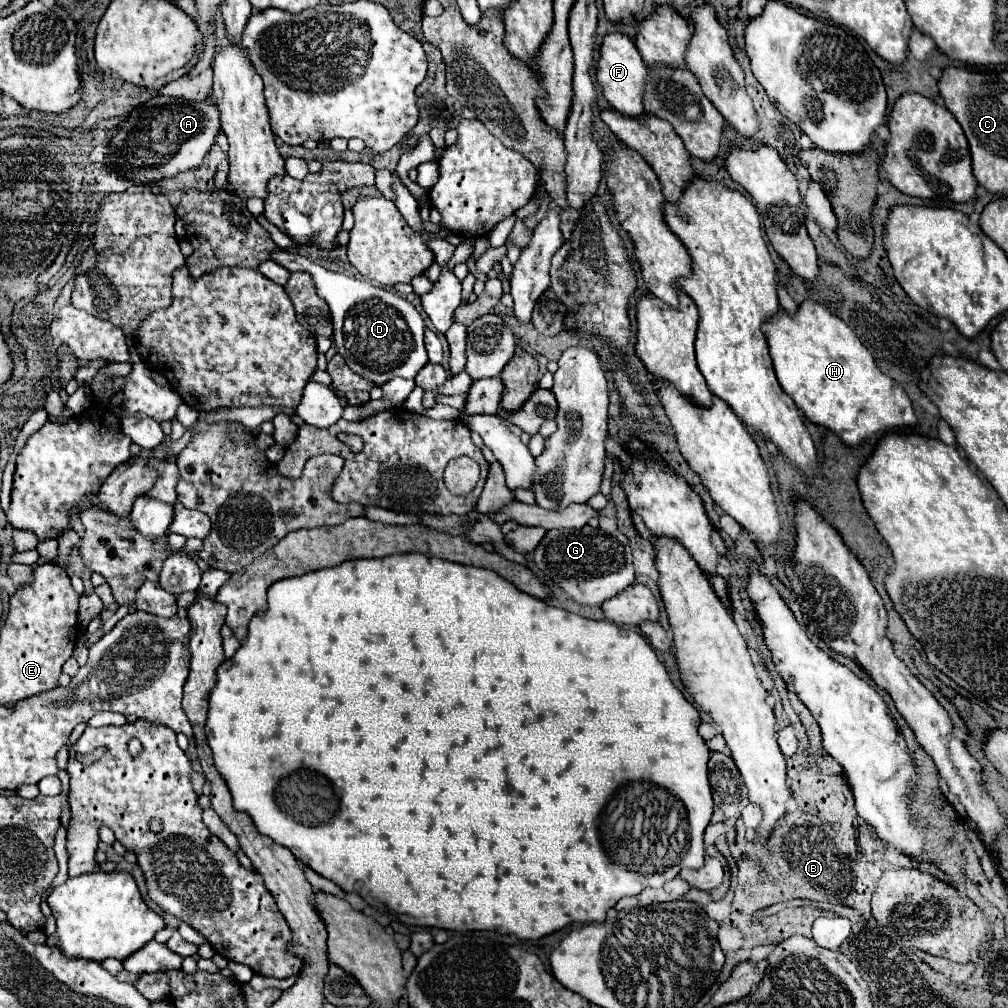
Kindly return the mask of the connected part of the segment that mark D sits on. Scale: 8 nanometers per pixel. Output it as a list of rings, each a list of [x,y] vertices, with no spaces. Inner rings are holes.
[[[278,248],[276,252],[272,252],[272,256],[280,266],[288,268],[290,272],[308,272],[312,274],[312,278],[316,280],[316,288],[318,288],[318,296],[322,300],[326,300],[326,304],[330,306],[332,312],[332,322],[334,322],[334,342],[338,352],[344,356],[346,364],[360,376],[372,380],[376,386],[382,386],[384,382],[392,380],[394,376],[400,378],[414,378],[420,368],[428,362],[426,358],[426,348],[424,348],[424,320],[420,316],[420,312],[400,294],[392,292],[392,290],[384,290],[378,286],[372,286],[366,280],[356,280],[356,278],[348,278],[344,274],[326,270],[318,264],[314,264],[312,260],[294,254],[294,252],[286,252],[282,248]]]

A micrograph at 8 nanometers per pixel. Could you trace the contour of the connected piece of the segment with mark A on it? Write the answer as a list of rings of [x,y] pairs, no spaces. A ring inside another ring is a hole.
[[[158,96],[144,106],[132,110],[110,136],[108,166],[112,172],[138,184],[156,182],[164,176],[176,176],[202,164],[216,134],[220,132],[218,108],[212,100],[190,102]]]

